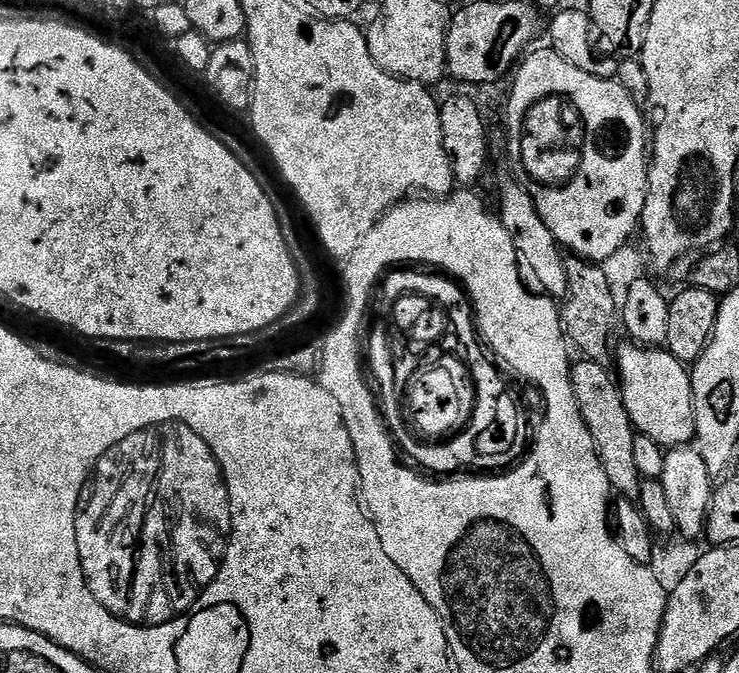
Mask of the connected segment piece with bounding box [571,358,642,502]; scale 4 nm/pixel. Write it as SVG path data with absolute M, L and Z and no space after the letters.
M580 358L577 364L575 361L571 370L574 398L578 402L582 422L586 422L590 438L594 438L602 470L606 470L606 478L613 493L619 494L625 500L639 501L642 477L638 474L637 464L634 463L634 438L638 433L630 422L630 414L626 414L626 402L620 393L617 377L605 365L587 358Z

